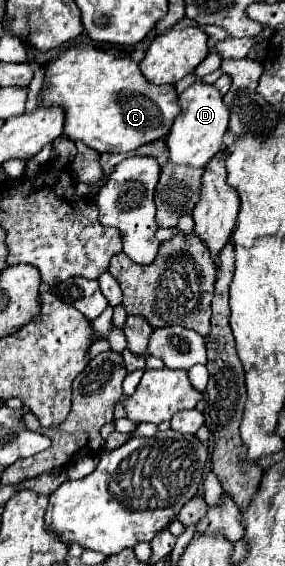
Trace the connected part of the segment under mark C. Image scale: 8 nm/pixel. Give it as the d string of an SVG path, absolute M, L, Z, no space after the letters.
M70 48L52 60L46 68L46 86L40 90L38 102L64 106L64 134L74 142L82 140L100 154L132 152L148 142L166 138L180 112L174 86L148 84L134 60L116 58L98 48Z

